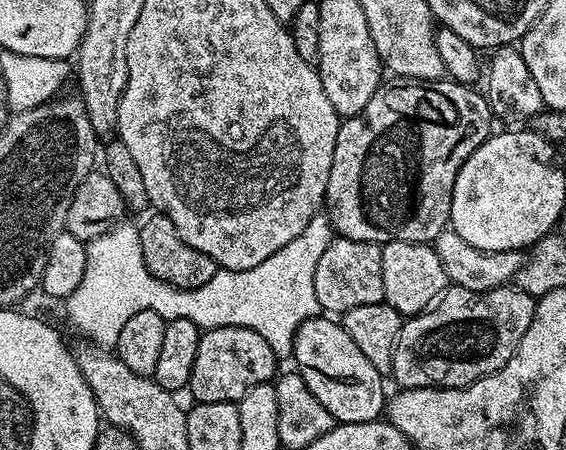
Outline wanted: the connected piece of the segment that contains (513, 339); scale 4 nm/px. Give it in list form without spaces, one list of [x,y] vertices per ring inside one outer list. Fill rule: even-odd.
[[[507,284],[500,287],[495,287],[484,293],[476,293],[468,291],[464,287],[453,285],[451,288],[444,291],[440,295],[438,301],[431,308],[424,311],[422,314],[413,314],[405,321],[404,326],[400,330],[400,335],[396,341],[394,348],[394,360],[392,361],[392,372],[390,375],[391,381],[397,383],[397,387],[405,390],[413,390],[414,388],[426,388],[427,386],[468,386],[471,382],[477,382],[480,378],[484,378],[488,374],[494,373],[495,370],[500,370],[502,364],[506,364],[506,360],[510,360],[510,356],[514,352],[514,348],[518,348],[518,344],[522,340],[522,336],[526,336],[526,328],[530,328],[530,320],[534,320],[534,308],[536,307],[536,299],[532,295],[517,290],[515,285]]]

